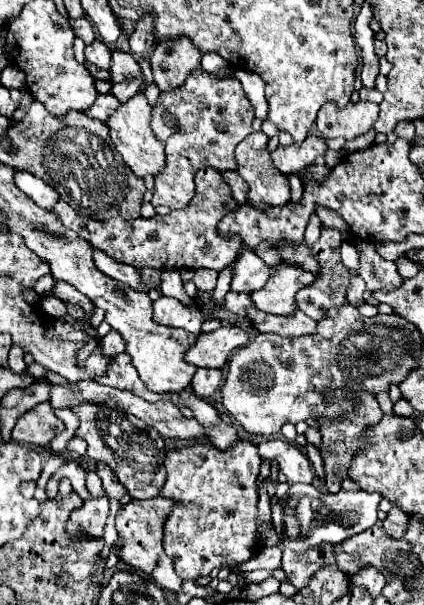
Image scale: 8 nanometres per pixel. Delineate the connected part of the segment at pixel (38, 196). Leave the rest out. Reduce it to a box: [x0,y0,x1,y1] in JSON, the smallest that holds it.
[16,169,242,271]

